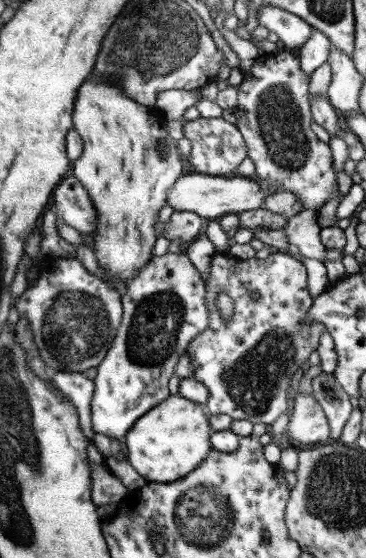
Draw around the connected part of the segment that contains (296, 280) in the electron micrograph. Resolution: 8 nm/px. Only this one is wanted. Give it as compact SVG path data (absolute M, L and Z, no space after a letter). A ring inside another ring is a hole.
M287 252L285 253L271 253L266 259L259 259L253 257L247 260L241 260L235 257L232 257L228 253L215 254L210 262L210 271L208 272L208 277L205 279L205 303L207 303L207 311L209 311L209 328L203 330L197 338L193 338L189 342L189 348L187 348L187 355L191 357L193 365L195 365L195 374L194 379L201 384L204 384L207 387L209 396L205 408L207 409L208 414L218 414L218 415L229 415L231 419L234 420L247 420L253 425L257 423L265 424L268 427L271 427L277 420L279 420L279 415L281 413L287 413L287 392L289 392L289 384L291 384L291 378L299 368L305 369L308 366L308 360L310 355L317 351L317 346L319 346L319 338L323 332L327 332L325 325L320 324L319 322L314 323L312 327L313 334L309 338L301 336L299 332L299 323L307 317L309 313L309 308L311 308L313 303L313 297L307 289L307 265L303 264L302 261L291 257ZM219 292L227 292L227 296L233 301L233 315L227 319L223 319L221 314L218 313L217 308L217 295ZM252 294L260 294L259 300L253 300Z

